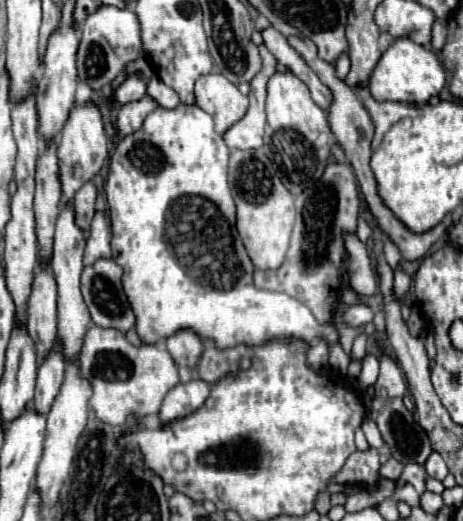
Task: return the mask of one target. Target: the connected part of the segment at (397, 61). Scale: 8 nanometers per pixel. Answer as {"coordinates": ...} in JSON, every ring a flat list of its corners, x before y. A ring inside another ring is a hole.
{"coordinates":[[399,37,393,41,393,45,383,53,375,71,369,77,369,91,377,101,427,103,429,97,439,95,443,87,445,87,445,69,437,59,437,55,431,49,425,49,407,37]]}

